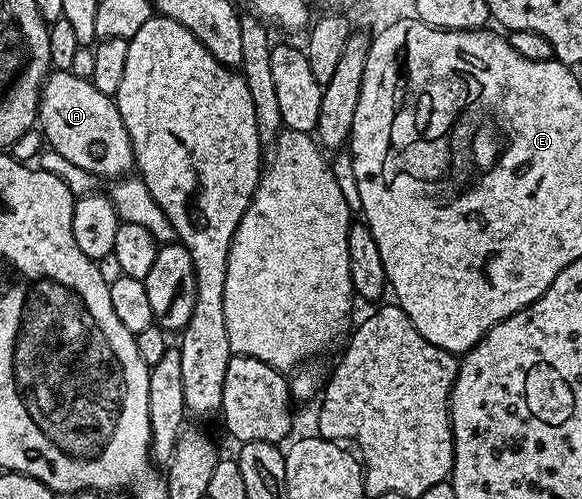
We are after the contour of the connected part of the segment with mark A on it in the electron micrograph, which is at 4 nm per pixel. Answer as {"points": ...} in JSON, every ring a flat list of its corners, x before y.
{"points":[[53,70,41,83,41,103,37,109,37,117,48,149,63,156,63,160,71,160,75,168,83,168,83,172,98,179,117,178,134,169,133,145,123,124,123,116,119,116,117,111,116,101,110,95,99,92,99,88,95,88,88,77,80,78,73,70]]}

